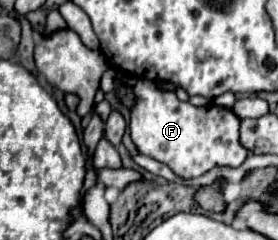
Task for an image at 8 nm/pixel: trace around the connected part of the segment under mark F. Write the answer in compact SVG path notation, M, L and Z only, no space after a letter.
M138 80L134 84L136 92L136 106L130 110L130 132L132 132L132 142L136 144L138 152L144 156L150 156L162 164L166 164L174 174L180 178L200 178L212 168L238 168L244 164L244 160L250 156L250 150L242 146L238 138L238 130L242 120L228 108L222 106L192 106L190 102L180 102L174 92L164 92L160 90L152 80Z

